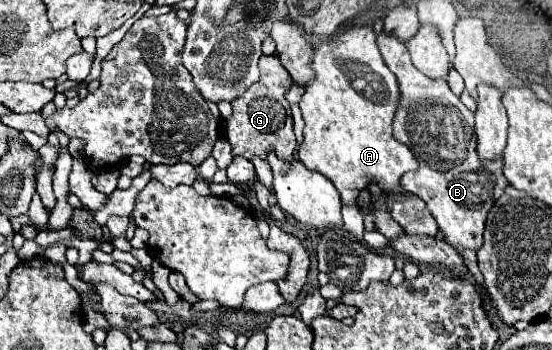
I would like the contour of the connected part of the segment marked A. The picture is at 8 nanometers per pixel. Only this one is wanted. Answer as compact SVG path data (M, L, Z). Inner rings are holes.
M350 25L342 29L342 33L336 33L324 41L320 41L314 47L312 57L312 71L314 79L306 83L304 95L300 101L302 117L304 117L304 141L298 147L298 159L312 171L318 171L326 175L334 187L338 189L344 203L356 203L358 207L368 207L370 213L364 215L364 227L368 231L374 231L374 205L382 199L390 205L404 195L402 187L398 185L398 179L412 169L418 169L418 161L414 159L412 151L396 141L392 137L392 119L398 105L398 85L394 73L386 67L382 61L382 55L378 53L376 35L372 31L372 25Z

